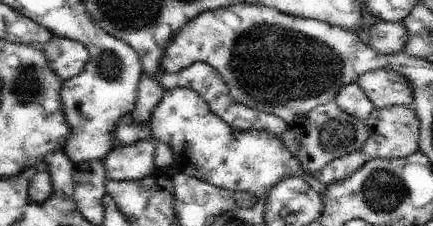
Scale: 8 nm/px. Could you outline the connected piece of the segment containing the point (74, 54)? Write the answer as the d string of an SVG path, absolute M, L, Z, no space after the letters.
M54 36L40 47L49 62L49 68L62 83L79 76L90 59L90 52L81 42L68 38Z

